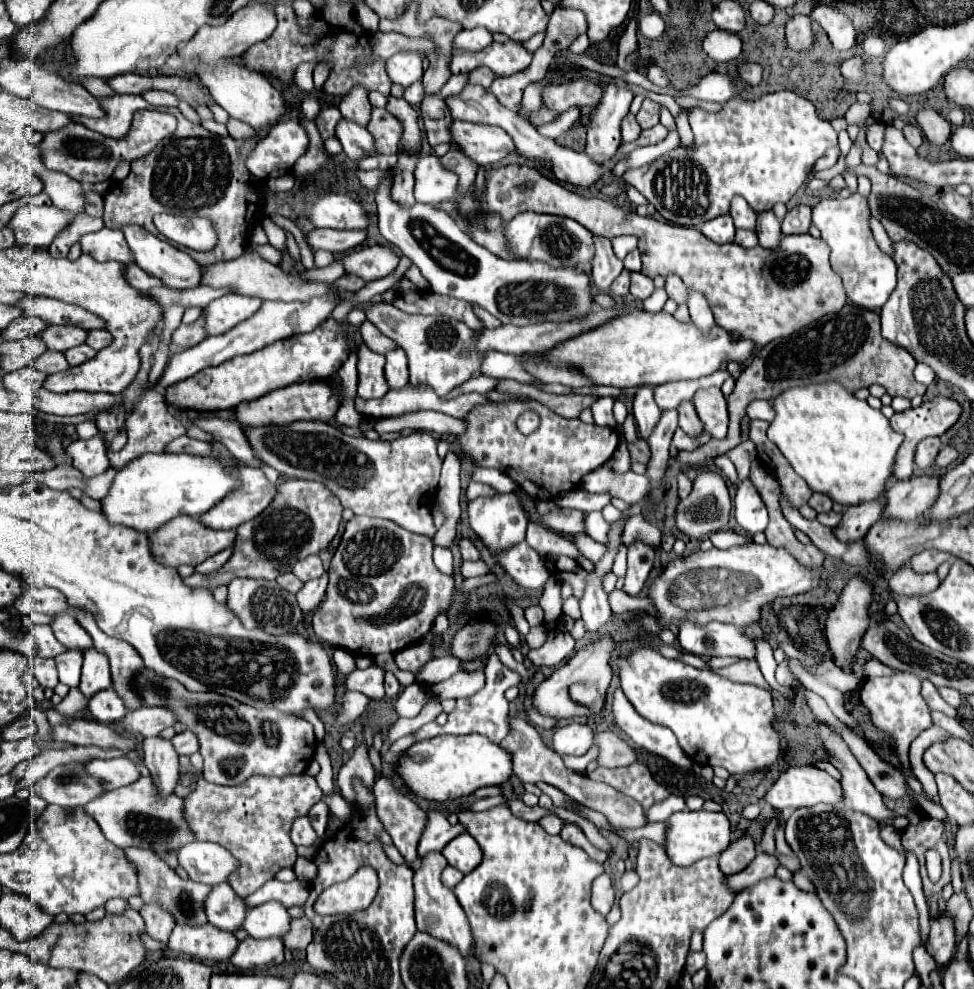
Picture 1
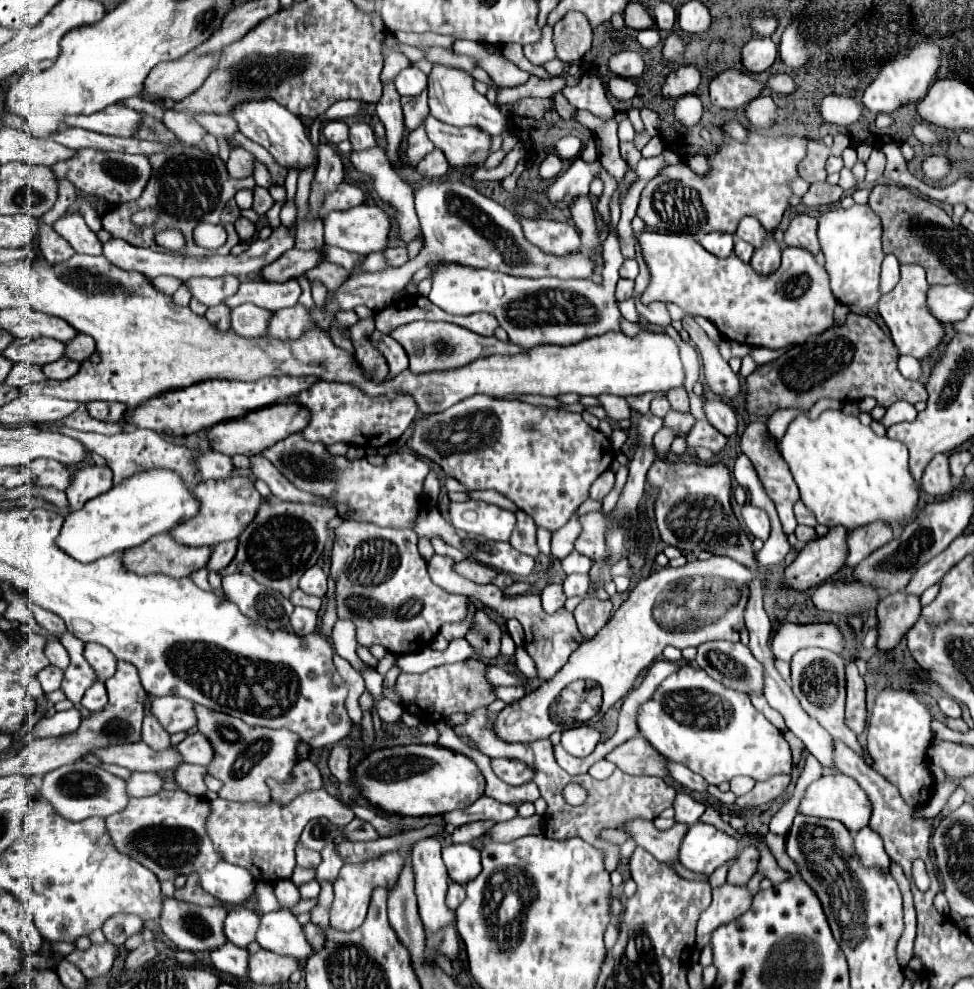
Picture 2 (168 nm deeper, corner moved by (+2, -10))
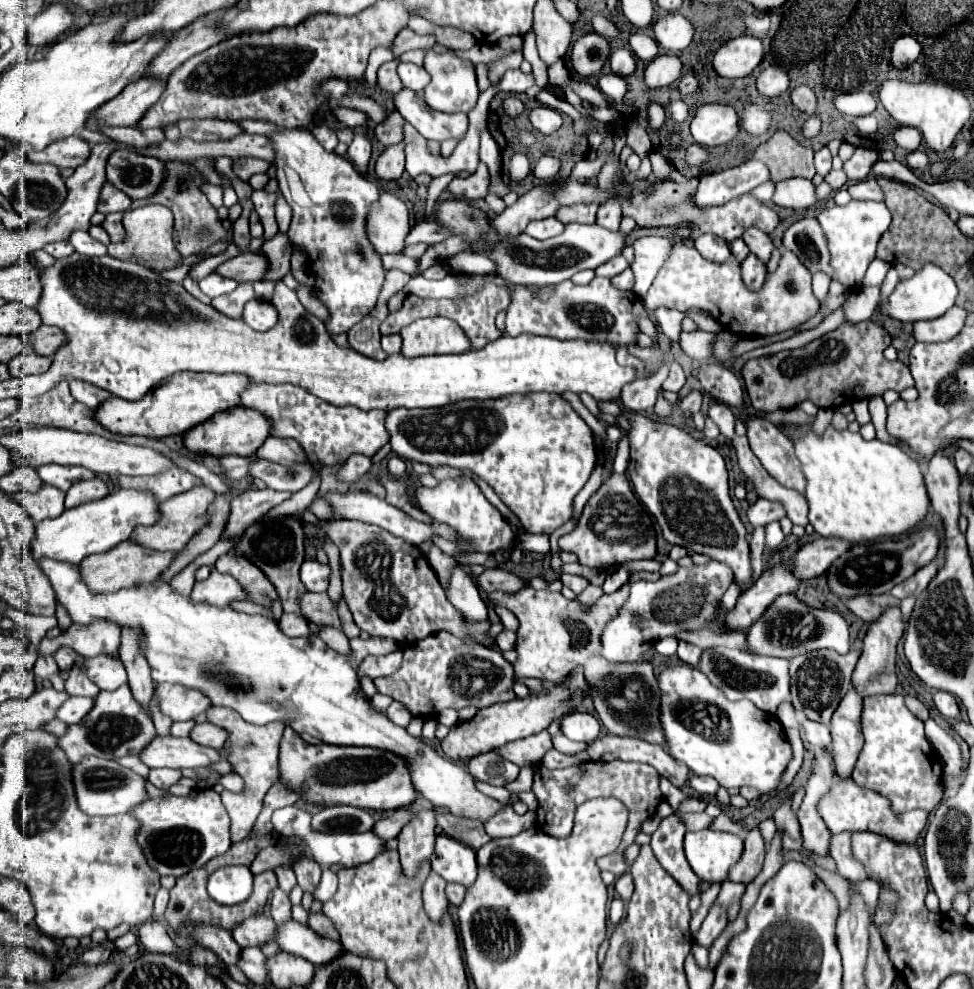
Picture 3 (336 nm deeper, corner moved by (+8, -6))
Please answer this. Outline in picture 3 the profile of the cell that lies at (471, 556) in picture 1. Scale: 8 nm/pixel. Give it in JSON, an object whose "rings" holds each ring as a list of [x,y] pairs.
{"rings":[[[486,569],[478,577],[478,587],[492,593],[492,591],[504,591],[504,593],[518,593],[526,587],[526,581],[516,577],[510,571],[504,569]]]}

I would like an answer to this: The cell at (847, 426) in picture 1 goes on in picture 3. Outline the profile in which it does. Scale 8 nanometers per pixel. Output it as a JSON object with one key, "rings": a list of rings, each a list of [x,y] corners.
{"rings":[[[810,427],[798,431],[794,439],[796,457],[802,463],[802,471],[808,479],[806,501],[810,505],[810,523],[820,537],[838,537],[850,543],[868,543],[898,537],[920,525],[930,509],[930,497],[926,493],[924,475],[916,459],[912,459],[904,449],[882,443],[880,439],[866,441],[860,433],[836,431],[828,427],[822,437],[816,437]]]}

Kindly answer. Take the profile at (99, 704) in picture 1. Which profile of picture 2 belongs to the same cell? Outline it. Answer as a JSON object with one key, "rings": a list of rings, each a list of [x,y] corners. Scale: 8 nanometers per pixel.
{"rings":[[[94,683],[82,697],[82,705],[86,709],[90,709],[92,713],[100,713],[108,703],[108,695],[106,695],[106,687]]]}

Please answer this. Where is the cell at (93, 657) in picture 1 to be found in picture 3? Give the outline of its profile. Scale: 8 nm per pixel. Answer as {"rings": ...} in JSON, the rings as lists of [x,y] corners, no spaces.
{"rings":[[[96,619],[92,625],[72,623],[66,631],[50,641],[44,637],[40,643],[40,655],[48,655],[52,643],[58,647],[72,647],[82,657],[98,657],[98,655],[118,655],[120,647],[120,625],[108,619]]]}

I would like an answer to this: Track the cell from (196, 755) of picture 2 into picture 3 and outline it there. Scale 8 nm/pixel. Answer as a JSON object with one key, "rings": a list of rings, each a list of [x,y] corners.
{"rings":[[[198,723],[192,733],[190,733],[192,739],[196,739],[196,743],[200,745],[206,745],[206,747],[214,747],[214,749],[222,749],[226,739],[228,739],[228,733],[226,729],[218,727],[218,725],[210,725],[210,723]]]}

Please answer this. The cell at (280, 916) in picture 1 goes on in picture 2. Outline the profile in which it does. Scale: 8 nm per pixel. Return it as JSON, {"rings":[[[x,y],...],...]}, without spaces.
{"rings":[[[286,909],[272,911],[260,917],[256,941],[260,943],[262,949],[288,955],[294,959],[306,959],[310,953],[314,953],[306,945],[306,937],[302,933],[300,923]]]}

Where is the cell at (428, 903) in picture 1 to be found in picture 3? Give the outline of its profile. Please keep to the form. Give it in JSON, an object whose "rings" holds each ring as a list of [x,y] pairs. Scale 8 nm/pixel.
{"rings":[[[422,797],[404,809],[412,809],[414,817],[402,827],[396,839],[398,839],[398,853],[400,853],[400,863],[404,867],[404,873],[412,877],[420,861],[432,857],[436,821],[434,821],[432,805]]]}

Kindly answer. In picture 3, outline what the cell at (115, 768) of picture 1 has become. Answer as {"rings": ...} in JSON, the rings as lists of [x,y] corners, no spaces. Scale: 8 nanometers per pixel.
{"rings":[[[152,769],[148,775],[148,781],[160,789],[170,789],[180,779],[182,779],[182,773],[178,769]]]}

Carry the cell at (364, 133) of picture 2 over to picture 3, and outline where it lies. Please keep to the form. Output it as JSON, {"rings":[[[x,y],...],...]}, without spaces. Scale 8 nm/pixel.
{"rings":[[[360,133],[354,135],[354,141],[348,147],[348,159],[362,175],[366,175],[368,161],[370,161],[370,141],[364,135],[360,135]]]}

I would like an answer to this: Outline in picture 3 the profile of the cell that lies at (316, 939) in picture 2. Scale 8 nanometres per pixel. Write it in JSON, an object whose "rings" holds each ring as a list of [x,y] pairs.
{"rings":[[[312,913],[308,921],[310,921],[310,929],[314,929],[318,935],[328,937],[328,939],[338,939],[338,931],[334,923],[324,913]]]}

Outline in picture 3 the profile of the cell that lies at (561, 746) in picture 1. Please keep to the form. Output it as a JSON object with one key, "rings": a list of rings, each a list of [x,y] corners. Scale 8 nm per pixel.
{"rings":[[[576,711],[576,713],[570,713],[562,719],[562,731],[568,739],[592,743],[600,733],[600,723],[594,715]]]}

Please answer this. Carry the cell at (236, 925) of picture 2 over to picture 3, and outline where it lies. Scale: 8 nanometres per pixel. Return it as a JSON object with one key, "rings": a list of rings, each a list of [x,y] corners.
{"rings":[[[266,915],[250,917],[232,931],[232,937],[240,947],[262,947],[264,943],[274,941],[276,923],[272,921],[272,917]]]}

